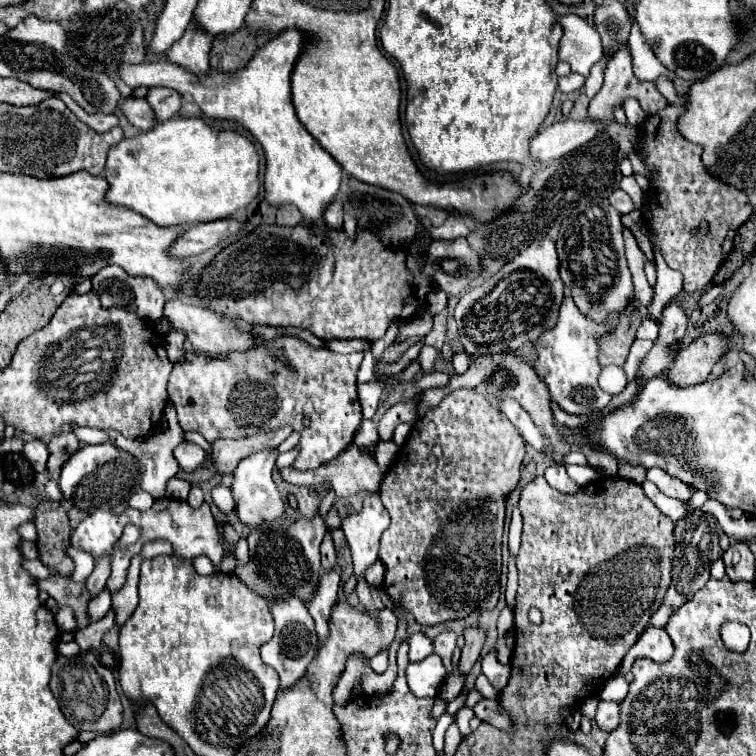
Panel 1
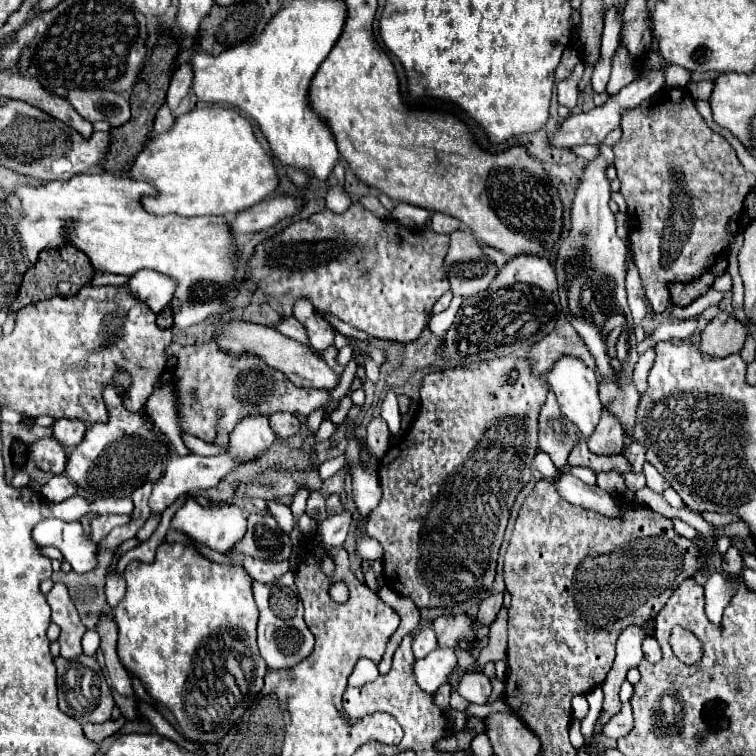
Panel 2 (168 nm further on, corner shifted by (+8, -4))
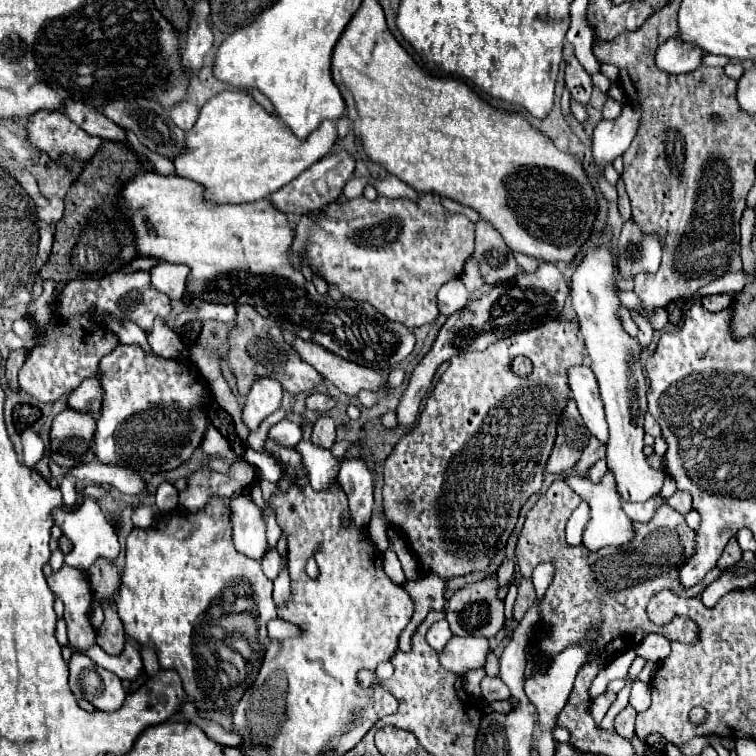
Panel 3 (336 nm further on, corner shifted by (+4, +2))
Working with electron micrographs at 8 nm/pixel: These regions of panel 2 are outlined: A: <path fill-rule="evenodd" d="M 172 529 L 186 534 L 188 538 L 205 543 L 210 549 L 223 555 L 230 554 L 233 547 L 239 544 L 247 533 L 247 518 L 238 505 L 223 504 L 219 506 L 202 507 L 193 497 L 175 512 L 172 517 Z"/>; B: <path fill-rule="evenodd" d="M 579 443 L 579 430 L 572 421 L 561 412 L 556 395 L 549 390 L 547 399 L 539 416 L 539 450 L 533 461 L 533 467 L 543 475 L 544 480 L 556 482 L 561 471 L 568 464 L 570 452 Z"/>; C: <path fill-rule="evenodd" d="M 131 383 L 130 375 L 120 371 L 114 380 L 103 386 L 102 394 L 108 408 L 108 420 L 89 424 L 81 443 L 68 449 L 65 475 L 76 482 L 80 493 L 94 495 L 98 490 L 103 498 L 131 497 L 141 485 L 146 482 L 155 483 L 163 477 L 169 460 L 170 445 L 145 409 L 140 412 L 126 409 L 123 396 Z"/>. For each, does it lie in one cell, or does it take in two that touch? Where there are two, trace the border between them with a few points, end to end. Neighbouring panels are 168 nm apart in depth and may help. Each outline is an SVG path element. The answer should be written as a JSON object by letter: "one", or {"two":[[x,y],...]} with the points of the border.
{"A":"one","B":{"two":[[539,450],[541,449],[545,452],[550,462],[560,471]]},"C":"one"}

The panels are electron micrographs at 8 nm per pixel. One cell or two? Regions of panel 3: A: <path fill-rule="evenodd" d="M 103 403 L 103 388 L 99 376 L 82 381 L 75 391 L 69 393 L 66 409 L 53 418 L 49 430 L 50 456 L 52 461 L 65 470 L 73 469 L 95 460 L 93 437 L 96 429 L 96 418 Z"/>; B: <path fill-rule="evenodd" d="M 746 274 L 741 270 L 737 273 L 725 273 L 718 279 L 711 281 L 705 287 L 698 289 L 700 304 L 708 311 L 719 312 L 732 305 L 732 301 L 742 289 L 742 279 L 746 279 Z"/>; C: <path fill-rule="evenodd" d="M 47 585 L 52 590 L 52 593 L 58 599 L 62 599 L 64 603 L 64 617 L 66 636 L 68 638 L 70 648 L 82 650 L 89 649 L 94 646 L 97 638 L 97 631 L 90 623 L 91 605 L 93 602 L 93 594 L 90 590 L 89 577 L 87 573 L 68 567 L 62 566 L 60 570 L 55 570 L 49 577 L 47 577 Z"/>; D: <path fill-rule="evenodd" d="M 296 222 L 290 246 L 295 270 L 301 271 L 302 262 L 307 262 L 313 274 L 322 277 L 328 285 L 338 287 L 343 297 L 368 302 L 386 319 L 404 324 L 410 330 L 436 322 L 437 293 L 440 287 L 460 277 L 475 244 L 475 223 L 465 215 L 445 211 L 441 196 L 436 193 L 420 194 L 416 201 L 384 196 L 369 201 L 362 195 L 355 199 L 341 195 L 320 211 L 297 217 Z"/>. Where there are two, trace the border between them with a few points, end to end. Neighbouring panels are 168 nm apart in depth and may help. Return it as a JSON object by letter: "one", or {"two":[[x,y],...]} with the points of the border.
{"A":{"two":[[66,408],[82,411],[95,418]]},"B":{"two":[[734,293],[712,294],[700,298]]},"C":"one","D":"one"}

